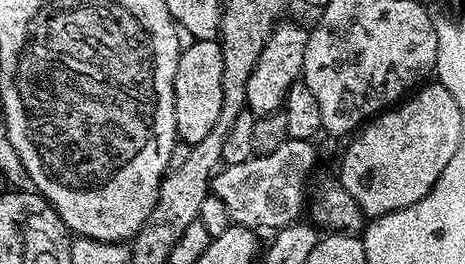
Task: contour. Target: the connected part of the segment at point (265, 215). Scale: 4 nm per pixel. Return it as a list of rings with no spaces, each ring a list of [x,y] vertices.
[[[288,138],[283,144],[275,148],[269,155],[255,155],[248,158],[242,164],[230,164],[217,169],[210,187],[222,204],[226,204],[226,212],[229,219],[235,225],[249,228],[261,228],[265,226],[268,232],[275,231],[282,226],[288,226],[301,217],[300,209],[304,206],[304,181],[316,162],[316,154],[312,151],[311,141],[303,142],[297,138]]]

